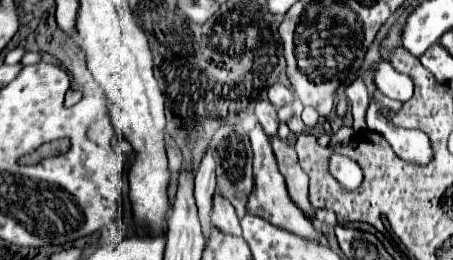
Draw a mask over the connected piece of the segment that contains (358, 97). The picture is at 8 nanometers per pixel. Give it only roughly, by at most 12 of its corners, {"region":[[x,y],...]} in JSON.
{"region":[[364,80],[346,86],[354,114],[354,130],[366,130],[366,110],[372,96]]}

